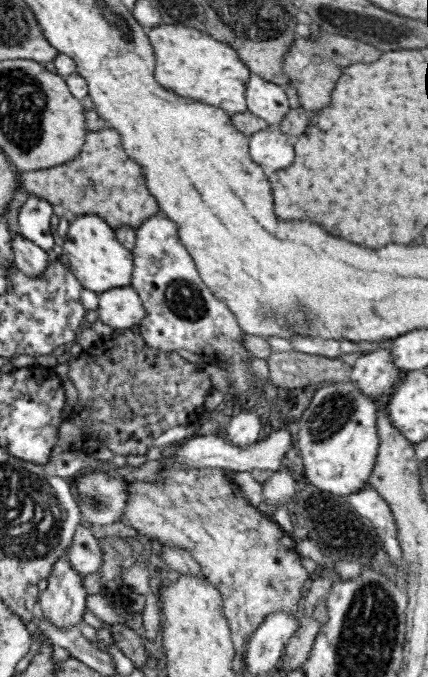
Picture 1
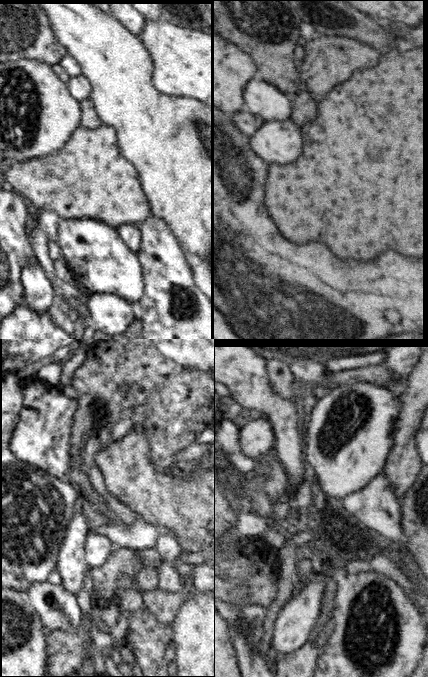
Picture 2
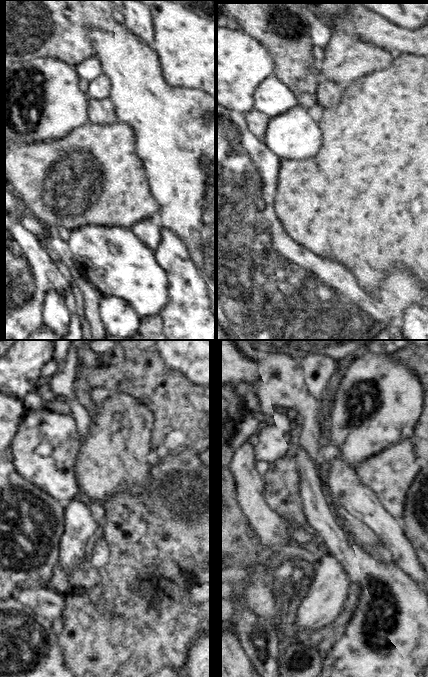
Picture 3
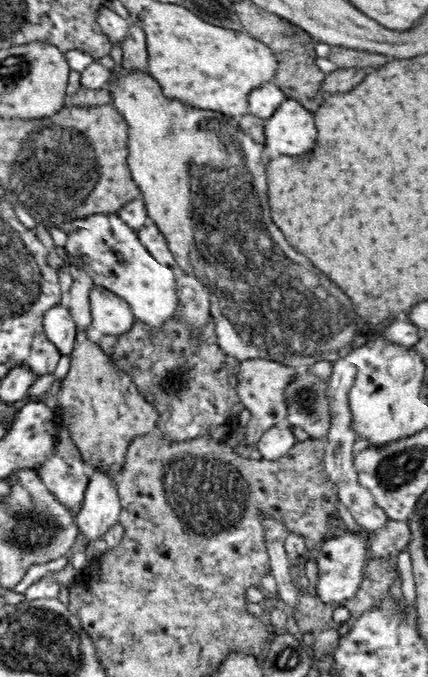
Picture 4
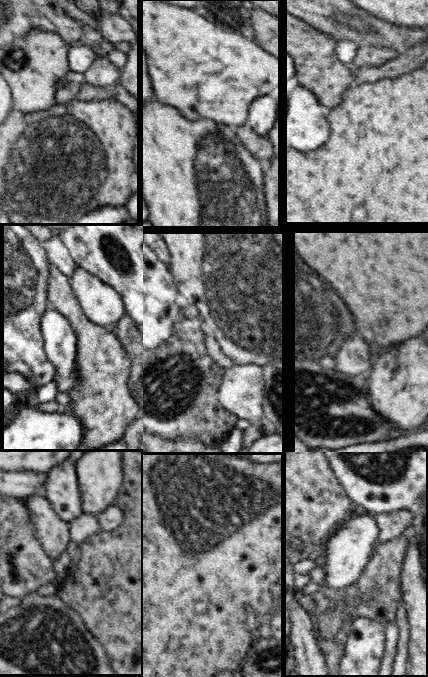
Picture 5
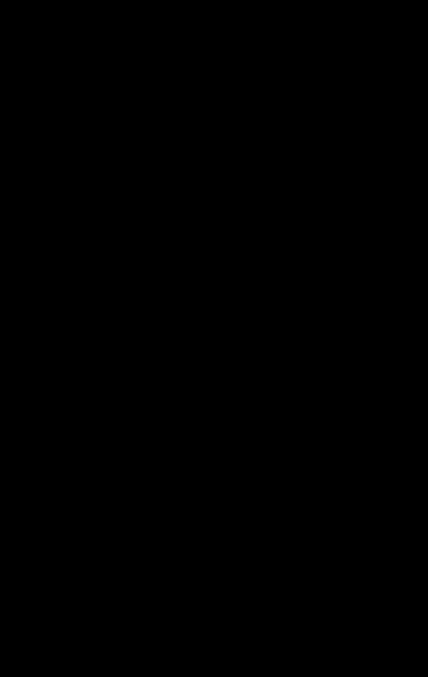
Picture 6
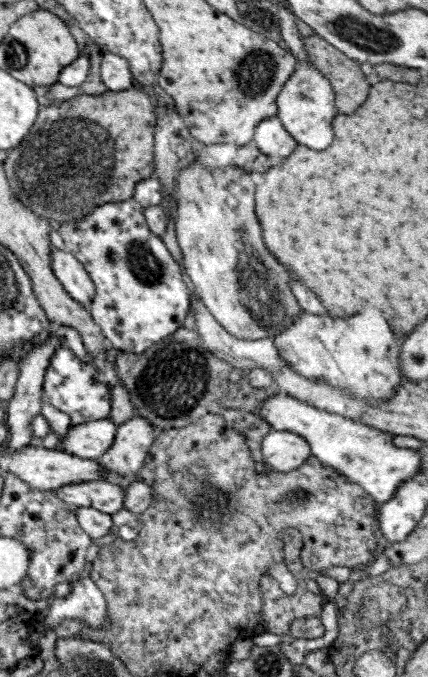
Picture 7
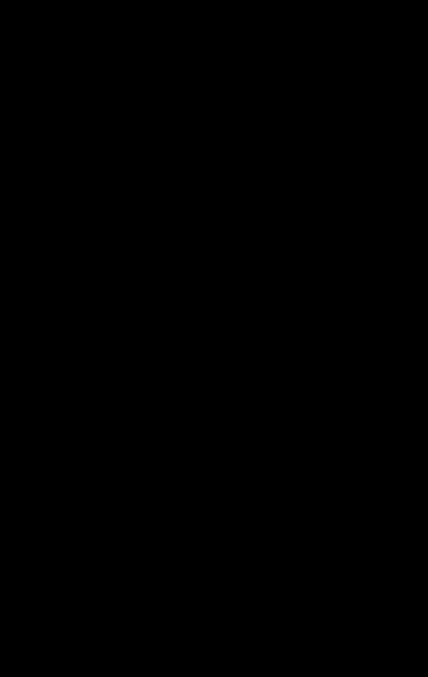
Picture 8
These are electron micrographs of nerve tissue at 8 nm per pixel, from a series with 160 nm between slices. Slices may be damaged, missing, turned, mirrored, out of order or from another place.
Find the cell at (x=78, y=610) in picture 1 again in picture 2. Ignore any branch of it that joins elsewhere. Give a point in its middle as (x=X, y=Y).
(x=72, y=565)

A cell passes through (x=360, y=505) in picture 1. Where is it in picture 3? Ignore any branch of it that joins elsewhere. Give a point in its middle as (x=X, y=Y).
(x=389, y=474)

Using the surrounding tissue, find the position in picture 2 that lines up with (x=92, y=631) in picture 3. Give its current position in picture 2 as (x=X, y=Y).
(x=97, y=620)

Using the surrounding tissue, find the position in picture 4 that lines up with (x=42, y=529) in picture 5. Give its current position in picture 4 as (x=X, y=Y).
(x=52, y=536)

